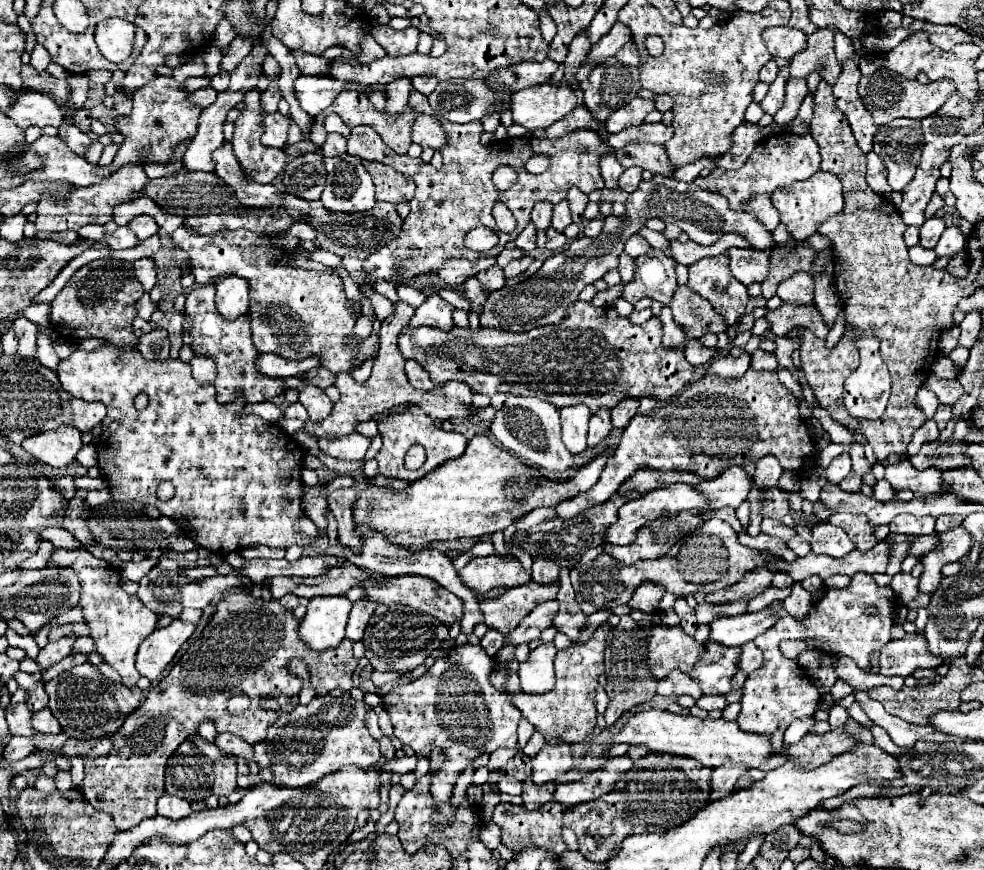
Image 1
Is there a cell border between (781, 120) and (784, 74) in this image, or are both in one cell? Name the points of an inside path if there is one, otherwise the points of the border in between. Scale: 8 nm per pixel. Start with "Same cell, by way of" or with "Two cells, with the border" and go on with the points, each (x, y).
Two cells, with the border (774, 117), (774, 114), (783, 106), (786, 82), (791, 77)

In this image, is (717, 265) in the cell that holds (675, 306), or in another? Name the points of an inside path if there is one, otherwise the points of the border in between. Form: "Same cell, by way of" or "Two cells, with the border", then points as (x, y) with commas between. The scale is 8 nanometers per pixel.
Two cells, with the border (687, 284), (691, 288), (691, 292), (698, 293), (706, 298), (707, 301), (710, 301), (716, 307), (716, 310), (724, 315), (725, 321), (729, 326)

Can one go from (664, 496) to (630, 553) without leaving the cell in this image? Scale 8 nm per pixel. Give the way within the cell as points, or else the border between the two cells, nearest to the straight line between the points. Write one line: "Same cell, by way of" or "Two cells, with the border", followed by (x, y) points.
Two cells, with the border (613, 544), (626, 545), (632, 543), (636, 539), (636, 532), (640, 530), (642, 526), (645, 526), (645, 523), (657, 520), (662, 516), (676, 516)

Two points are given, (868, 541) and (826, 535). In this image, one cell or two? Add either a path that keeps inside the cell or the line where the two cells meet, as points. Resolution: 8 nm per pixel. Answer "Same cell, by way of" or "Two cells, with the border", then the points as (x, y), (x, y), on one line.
Two cells, with the border (829, 523), (843, 528), (844, 532), (850, 537), (850, 540), (854, 542), (855, 549)

